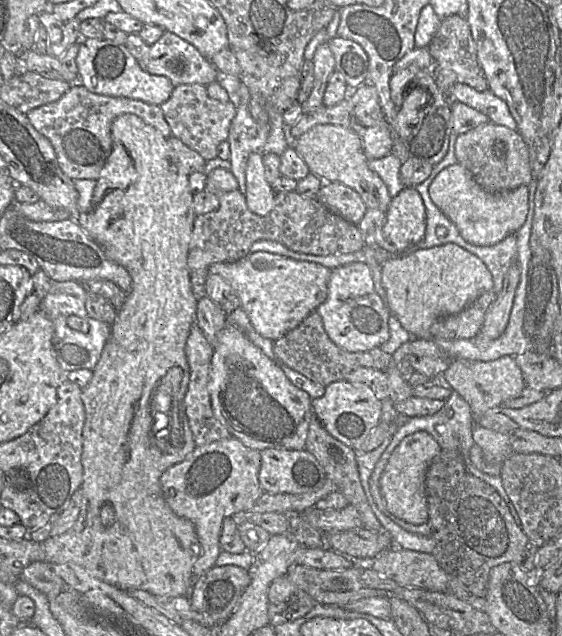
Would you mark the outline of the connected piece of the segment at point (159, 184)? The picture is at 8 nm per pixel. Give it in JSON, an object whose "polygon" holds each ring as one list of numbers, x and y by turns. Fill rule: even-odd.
{"polygon":[[123,114,117,117,111,125,111,138,113,143,112,152,107,159,99,178,96,180,91,206,84,213,78,213,76,220,83,230,102,248,106,257,112,262,122,266,131,278,131,289,126,294,124,303,116,312,116,317,111,325,110,336,102,350,100,360,93,369,90,382,82,388,82,402,85,409,85,422,82,431,82,453,81,464,83,468,82,477,82,502,78,519,74,526,66,533,49,537,42,542,46,560,54,564,74,563,86,569,93,576,97,577,110,585,116,586,121,590,144,590,157,596,180,597,189,596,189,593,200,577,193,576,193,566,200,557,202,548,198,540,193,523,177,516,168,506,164,499,160,485,161,475,169,468,183,462,187,455,195,447,193,434,188,425,185,414,184,397,190,379,190,370,185,354,185,345,190,333,190,329,196,323,196,309,198,300,195,298,190,282,187,257,191,240,194,220,196,214,193,210,193,194,190,189,188,175,184,171,176,153,166,139,158,130,145,123,141,118,134,114],[171,367,179,367,183,370,183,377,179,382,178,388,170,385,170,380,163,382,163,378],[156,392,167,395,166,405,168,410,164,413,153,409,153,399],[162,441,169,446,168,453,161,452,160,444]]}

